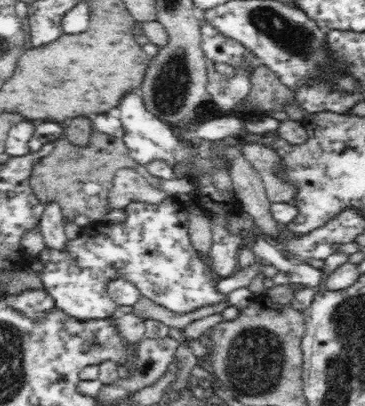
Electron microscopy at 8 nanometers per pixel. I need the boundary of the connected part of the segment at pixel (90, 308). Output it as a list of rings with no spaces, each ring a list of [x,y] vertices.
[[[167,198],[159,204],[143,201],[133,201],[126,206],[126,219],[113,224],[97,221],[92,225],[91,232],[84,231],[76,239],[67,241],[64,251],[57,251],[45,247],[39,257],[44,270],[40,274],[42,283],[53,297],[57,309],[65,312],[69,317],[79,320],[105,319],[115,314],[116,304],[107,292],[107,285],[112,280],[123,279],[132,282],[142,294],[153,302],[160,304],[173,312],[193,312],[209,305],[218,306],[219,302],[228,300],[230,305],[237,308],[249,306],[249,302],[256,298],[246,287],[236,288],[233,292],[223,295],[215,291],[212,268],[203,263],[199,252],[189,241],[189,220],[185,215],[185,206],[172,198]]]

